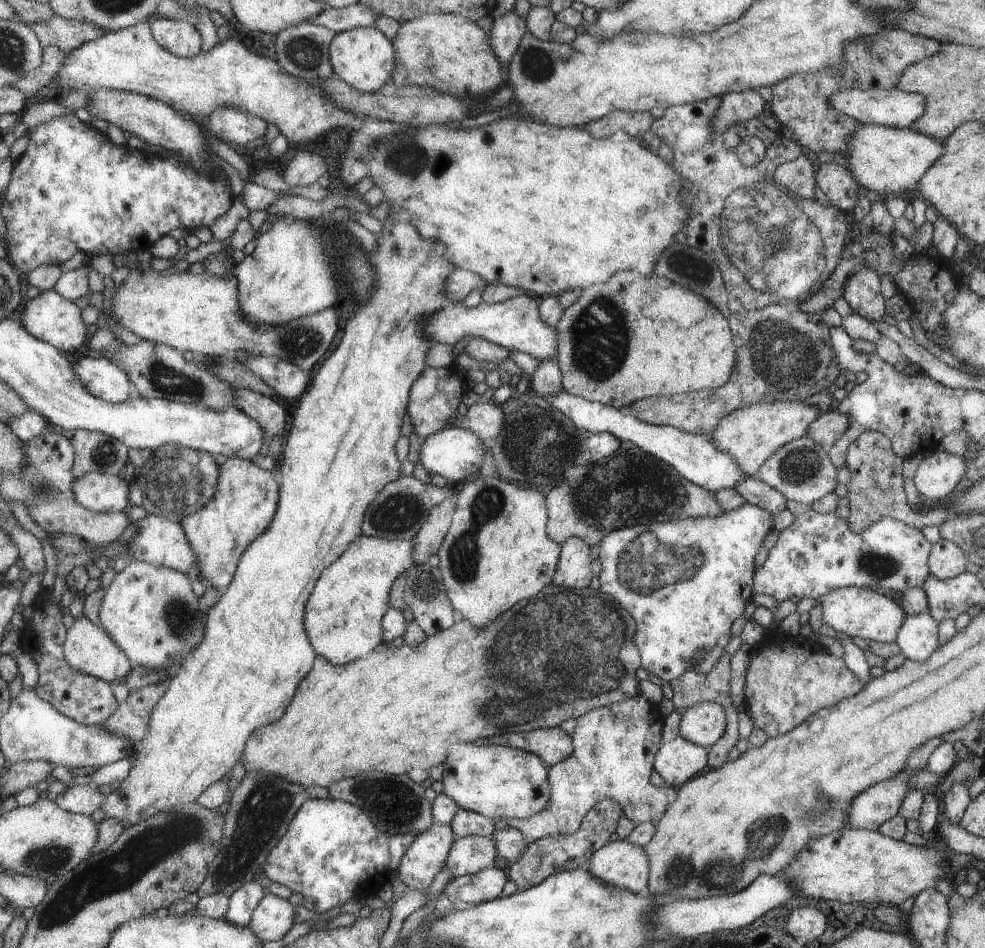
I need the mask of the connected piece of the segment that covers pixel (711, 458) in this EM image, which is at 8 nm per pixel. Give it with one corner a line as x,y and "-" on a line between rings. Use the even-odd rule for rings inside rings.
559,390
553,396
543,398
549,405
549,408
565,414
571,418
577,430
583,430
591,433
608,433
621,441
629,441
636,448
643,450
646,454
669,464
671,468
685,478
691,484
695,484
711,493
725,488
733,489
736,483
745,474
739,470
733,458
727,452
721,452
713,446
713,442
700,434
687,434
683,430
677,430
671,426
652,425
639,422
633,414
619,410
614,406
604,406
597,402
588,402
579,396
572,396
569,392

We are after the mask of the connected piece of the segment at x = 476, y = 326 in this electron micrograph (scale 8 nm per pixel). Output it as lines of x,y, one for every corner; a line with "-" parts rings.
525,294
499,304
487,304
482,301
473,307
465,306
463,300
448,301
443,308
435,310
431,316
425,316
421,320
421,338
425,338
429,344
453,346
465,337
483,338
495,346
527,354
538,362
557,355
555,328
541,322
539,304

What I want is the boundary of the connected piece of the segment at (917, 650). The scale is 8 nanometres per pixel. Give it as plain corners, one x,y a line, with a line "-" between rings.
928,612
907,615
895,643
905,659
923,662
938,648
937,632
938,623

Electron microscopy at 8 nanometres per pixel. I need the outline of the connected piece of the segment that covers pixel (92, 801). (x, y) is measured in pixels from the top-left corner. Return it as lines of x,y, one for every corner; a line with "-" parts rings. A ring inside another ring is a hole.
73,786
67,788
59,798
56,804
63,810
75,814
91,815
95,810
102,809
106,804
108,796
99,792
95,786

